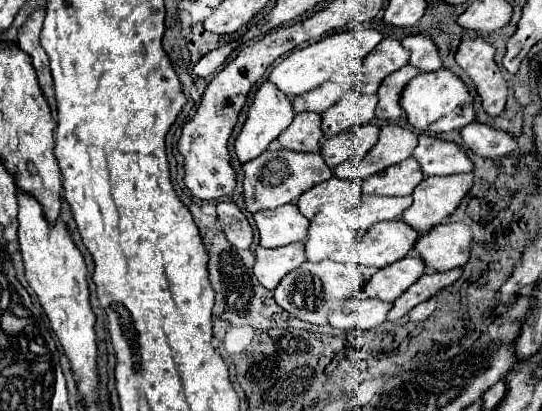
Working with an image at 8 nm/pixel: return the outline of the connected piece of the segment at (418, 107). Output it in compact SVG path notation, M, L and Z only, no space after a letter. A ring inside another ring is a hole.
M447 68L415 76L401 92L399 104L401 104L403 112L407 114L407 122L419 132L433 132L433 134L451 132L451 130L463 128L475 120L471 94L467 92L461 78Z

